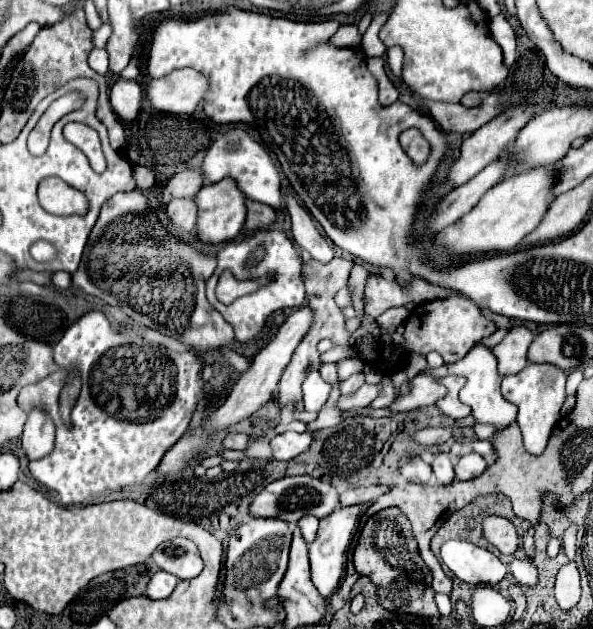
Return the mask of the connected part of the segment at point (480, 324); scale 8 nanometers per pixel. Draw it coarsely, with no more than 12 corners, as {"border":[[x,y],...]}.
{"border":[[464,296],[420,304],[406,344],[364,348],[380,366],[406,352],[464,358],[496,326]]}

